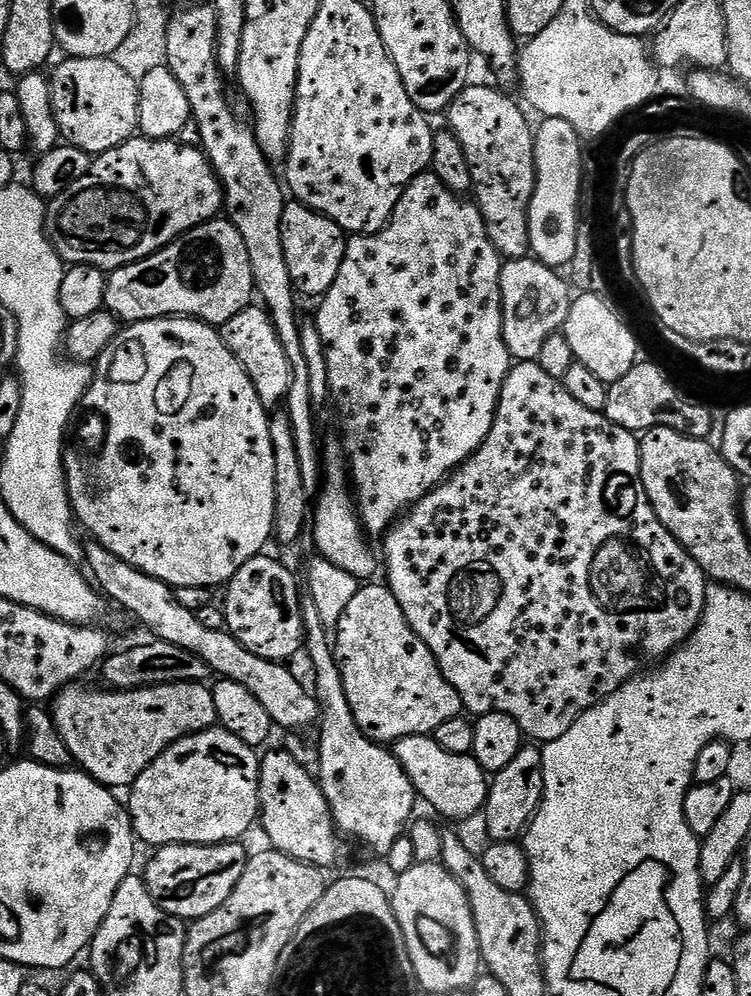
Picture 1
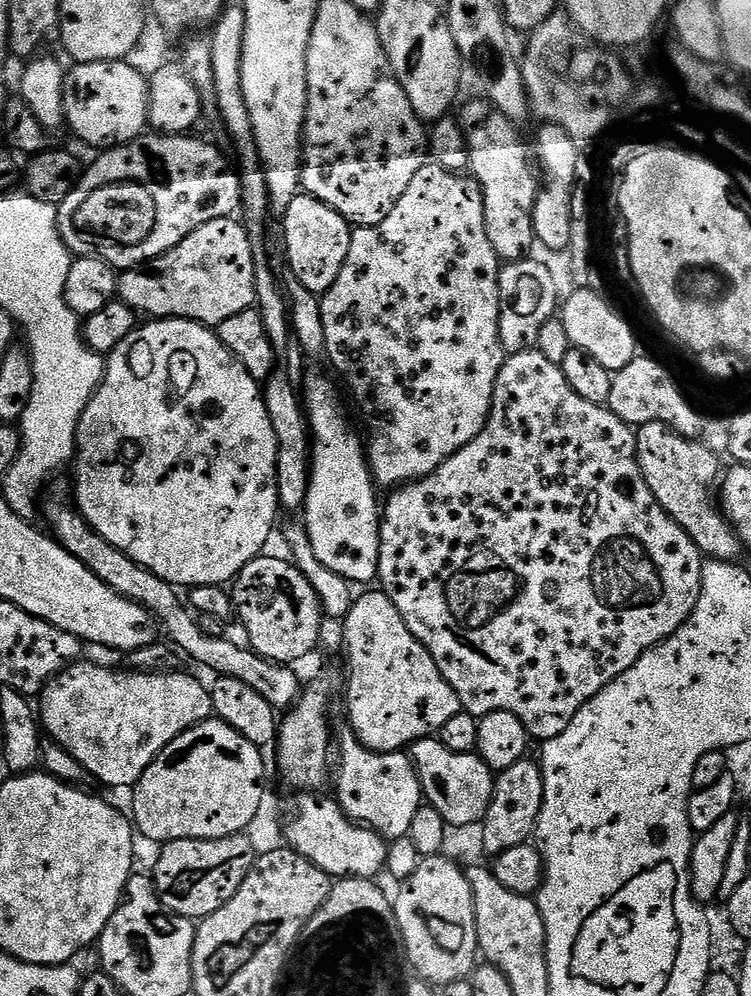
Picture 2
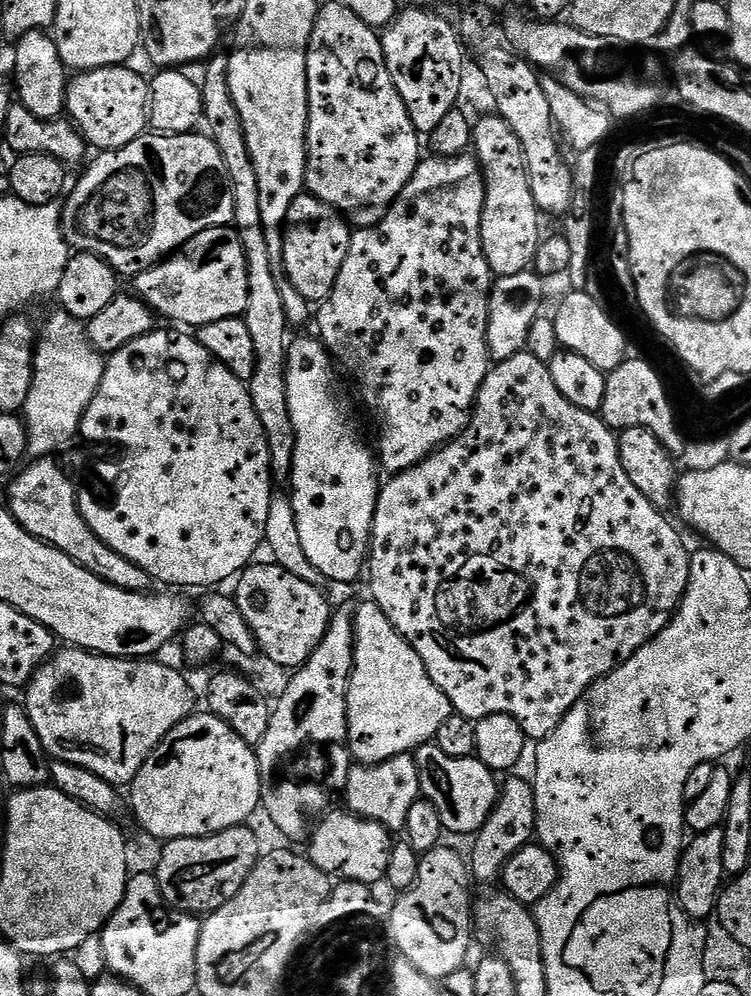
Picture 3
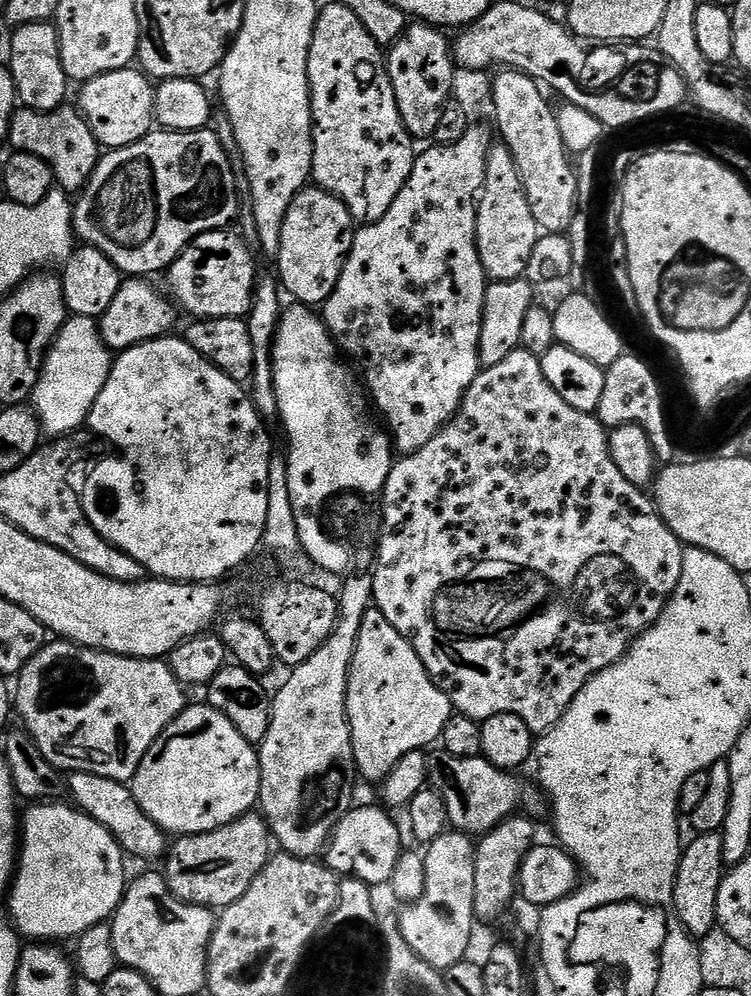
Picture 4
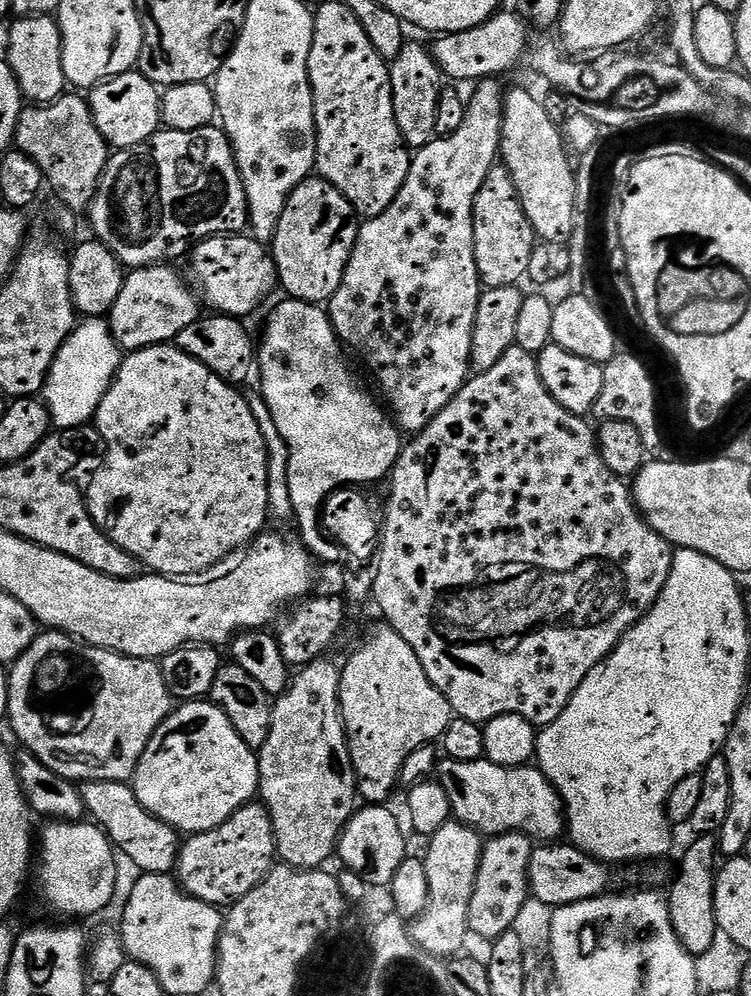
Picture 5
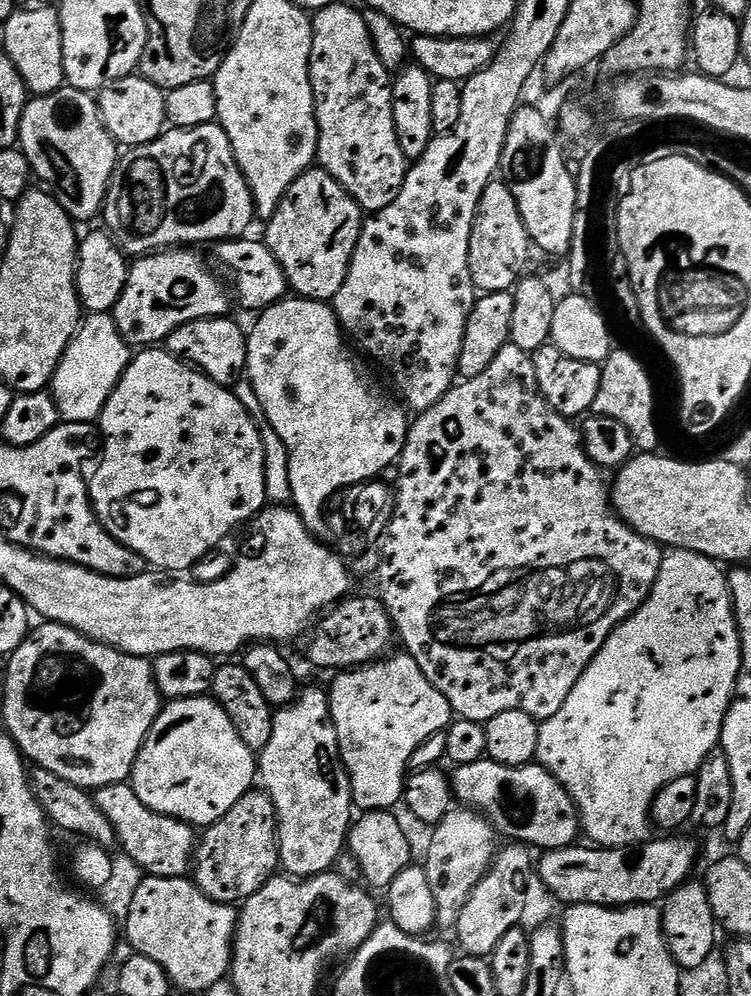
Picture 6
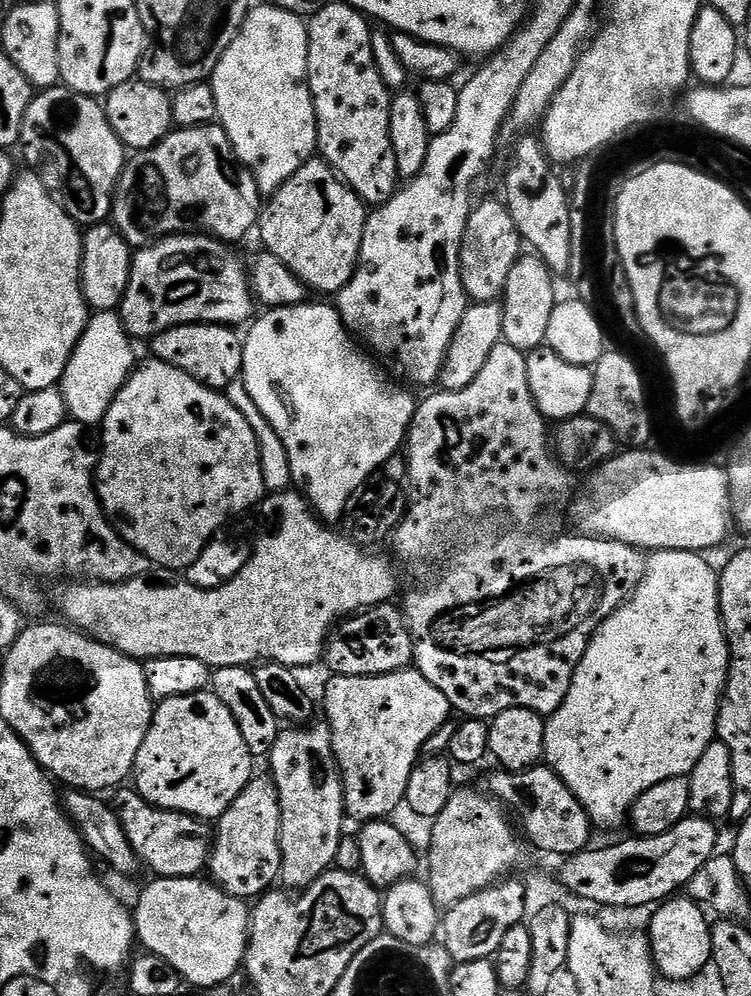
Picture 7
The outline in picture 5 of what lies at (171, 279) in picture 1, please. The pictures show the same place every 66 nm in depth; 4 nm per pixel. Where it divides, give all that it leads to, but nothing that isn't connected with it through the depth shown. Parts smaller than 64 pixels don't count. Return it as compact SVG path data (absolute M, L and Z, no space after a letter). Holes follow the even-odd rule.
M251 235L210 236L191 249L191 260L191 283L199 299L207 307L209 304L213 313L245 318L258 311L272 291L277 291L276 264L271 251Z

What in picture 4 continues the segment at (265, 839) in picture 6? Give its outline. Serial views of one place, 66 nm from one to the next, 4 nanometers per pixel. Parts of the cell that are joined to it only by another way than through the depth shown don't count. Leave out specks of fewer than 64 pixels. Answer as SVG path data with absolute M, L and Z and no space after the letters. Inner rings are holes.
M263 815L240 816L218 830L179 837L167 853L168 869L163 869L162 875L168 881L172 895L179 900L223 910L238 902L238 898L250 890L250 882L254 882L257 874L264 869L273 848L268 821Z

